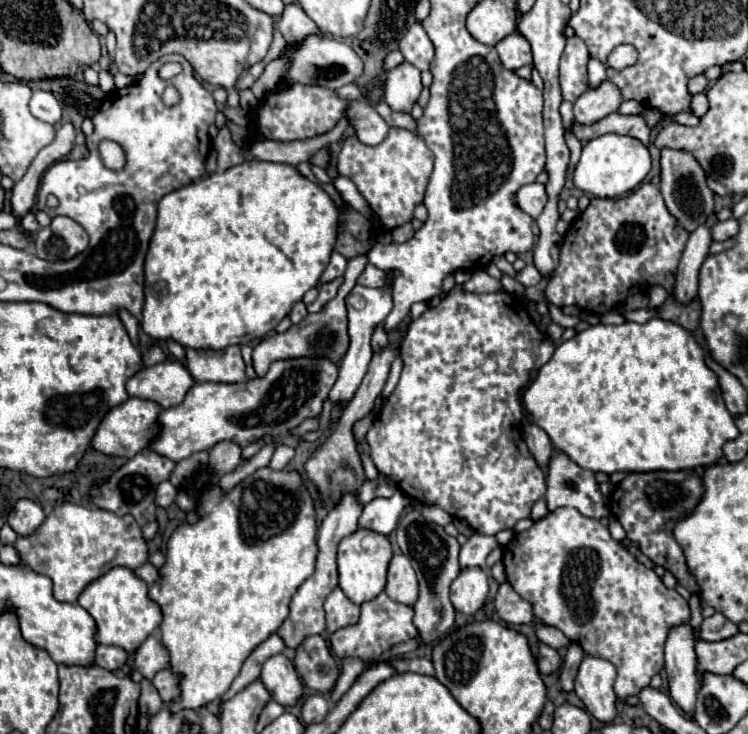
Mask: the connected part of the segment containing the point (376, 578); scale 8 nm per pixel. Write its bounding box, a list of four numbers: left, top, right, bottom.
[337,529,393,605]

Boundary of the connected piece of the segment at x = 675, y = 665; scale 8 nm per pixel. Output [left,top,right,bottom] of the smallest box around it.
[665,623,699,713]

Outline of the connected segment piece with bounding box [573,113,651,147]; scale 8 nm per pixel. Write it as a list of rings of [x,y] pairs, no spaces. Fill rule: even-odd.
[[[611,113],[609,117],[593,123],[593,125],[573,125],[573,133],[579,139],[595,139],[601,137],[605,133],[617,133],[617,135],[629,135],[639,139],[645,147],[649,145],[649,127],[645,125],[641,115],[619,115],[619,113]]]

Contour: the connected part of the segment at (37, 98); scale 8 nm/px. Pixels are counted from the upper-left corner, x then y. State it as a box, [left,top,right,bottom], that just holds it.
[29,91,61,125]

